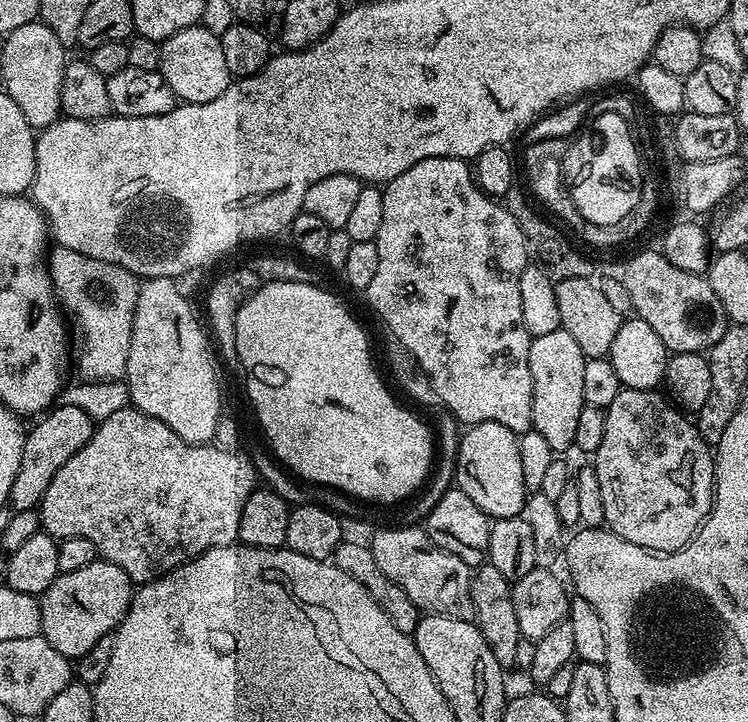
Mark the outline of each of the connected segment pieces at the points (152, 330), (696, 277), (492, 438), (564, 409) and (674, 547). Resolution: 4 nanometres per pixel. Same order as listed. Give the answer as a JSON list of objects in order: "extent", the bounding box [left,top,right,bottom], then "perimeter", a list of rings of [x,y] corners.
[{"extent":[124,276,222,444],"perimeter":[[[171,276],[145,279],[141,283],[140,293],[134,301],[130,354],[124,371],[128,398],[131,407],[142,410],[142,414],[150,414],[150,418],[158,418],[158,422],[166,422],[166,426],[187,444],[207,444],[213,439],[218,418],[222,415],[220,380],[216,377],[216,364],[212,361],[209,333],[202,320],[200,325],[191,302],[180,293],[176,284],[179,283]]]},{"extent":[622,251,730,353],"perimeter":[[[663,251],[638,253],[625,266],[624,272],[622,271],[622,279],[626,291],[630,294],[632,312],[639,319],[645,320],[650,326],[650,330],[654,330],[654,334],[658,334],[658,338],[662,338],[662,342],[668,348],[669,353],[707,353],[708,349],[714,346],[714,342],[718,342],[718,338],[722,338],[722,334],[726,334],[726,330],[730,326],[722,302],[719,301],[717,294],[711,289],[708,279],[698,272],[678,270],[678,266],[674,266],[664,257]]]},{"extent":[455,422,529,520],"perimeter":[[[498,422],[473,424],[461,435],[456,451],[455,487],[461,488],[492,520],[514,518],[524,511],[524,504],[529,498],[529,490],[522,478],[522,458],[516,453],[517,433],[506,430]]]},{"extent":[530,327,586,454],"perimeter":[[[560,327],[550,334],[532,337],[530,346],[530,374],[532,375],[532,426],[534,431],[546,438],[553,453],[564,454],[574,445],[574,433],[578,427],[578,414],[584,409],[582,381],[586,357],[578,342]]]},{"extent":[594,387,716,552],"perimeter":[[[621,387],[618,398],[610,402],[610,406],[604,409],[606,418],[606,430],[602,433],[602,446],[594,454],[594,467],[598,474],[598,482],[602,482],[602,502],[606,505],[606,518],[604,524],[609,532],[618,534],[618,538],[626,538],[637,548],[645,552],[679,552],[692,541],[698,529],[704,524],[714,503],[714,489],[716,487],[716,462],[714,452],[710,445],[700,436],[695,423],[681,409],[673,406],[659,391],[634,390],[633,388]]]}]

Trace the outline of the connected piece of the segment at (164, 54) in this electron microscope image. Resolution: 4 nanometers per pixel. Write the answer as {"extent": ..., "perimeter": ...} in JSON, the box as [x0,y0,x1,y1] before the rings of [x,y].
{"extent":[158,23,234,104],"perimeter":[[[200,23],[186,30],[178,30],[178,34],[170,34],[170,38],[162,41],[158,71],[162,78],[166,78],[170,90],[174,90],[177,101],[185,104],[214,102],[214,98],[221,96],[234,79],[230,70],[226,70],[226,58],[222,55],[219,36],[210,34],[210,30]]]}

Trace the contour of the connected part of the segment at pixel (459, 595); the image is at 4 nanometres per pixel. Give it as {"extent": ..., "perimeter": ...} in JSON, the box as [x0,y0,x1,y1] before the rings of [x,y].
{"extent":[370,527,476,621],"perimeter":[[[391,527],[382,529],[370,540],[374,562],[378,562],[382,574],[386,574],[390,582],[402,586],[402,590],[406,590],[406,598],[410,598],[410,602],[414,602],[414,606],[425,613],[475,621],[476,611],[470,598],[470,565],[462,562],[462,558],[437,548],[423,527]]]}

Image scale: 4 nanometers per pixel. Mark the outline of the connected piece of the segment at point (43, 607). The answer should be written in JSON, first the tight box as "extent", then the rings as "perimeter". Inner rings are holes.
{"extent":[39,558,134,658],"perimeter":[[[98,558],[82,570],[61,572],[56,581],[39,597],[40,635],[58,650],[58,654],[79,658],[103,636],[115,633],[132,605],[134,585],[122,569]]]}

